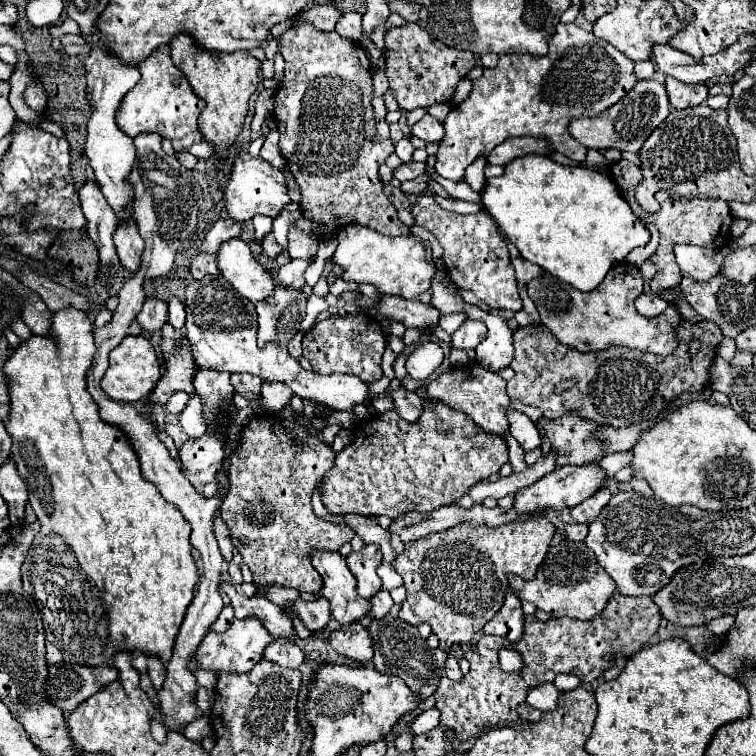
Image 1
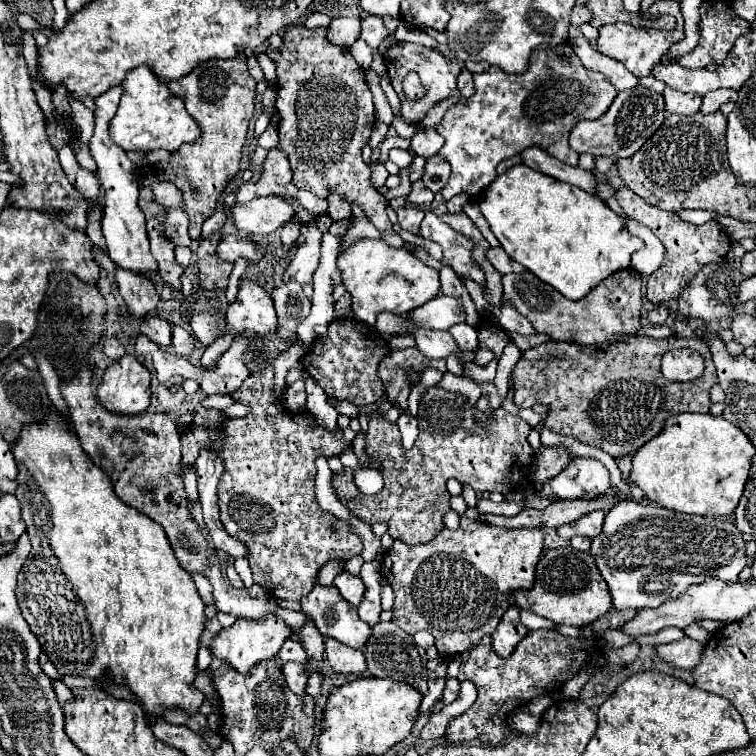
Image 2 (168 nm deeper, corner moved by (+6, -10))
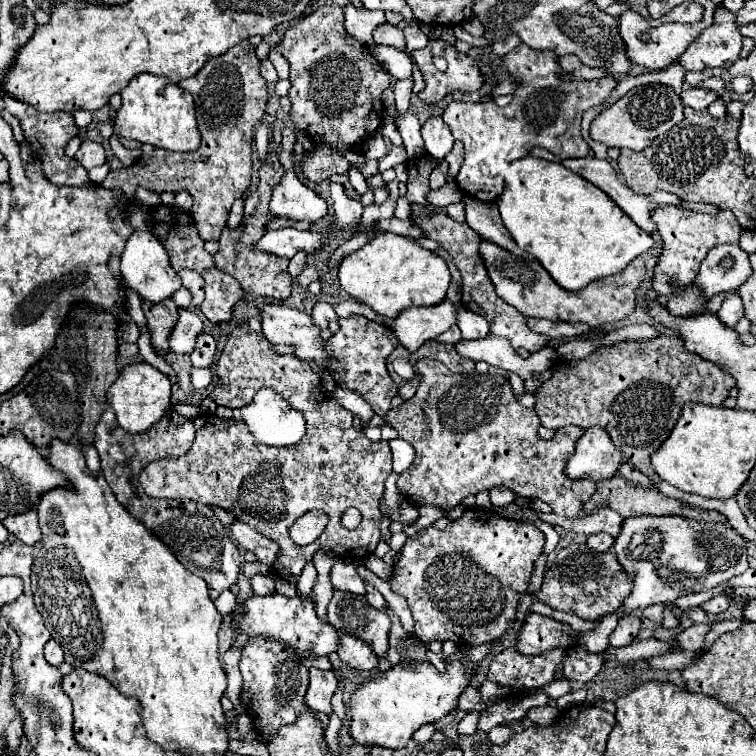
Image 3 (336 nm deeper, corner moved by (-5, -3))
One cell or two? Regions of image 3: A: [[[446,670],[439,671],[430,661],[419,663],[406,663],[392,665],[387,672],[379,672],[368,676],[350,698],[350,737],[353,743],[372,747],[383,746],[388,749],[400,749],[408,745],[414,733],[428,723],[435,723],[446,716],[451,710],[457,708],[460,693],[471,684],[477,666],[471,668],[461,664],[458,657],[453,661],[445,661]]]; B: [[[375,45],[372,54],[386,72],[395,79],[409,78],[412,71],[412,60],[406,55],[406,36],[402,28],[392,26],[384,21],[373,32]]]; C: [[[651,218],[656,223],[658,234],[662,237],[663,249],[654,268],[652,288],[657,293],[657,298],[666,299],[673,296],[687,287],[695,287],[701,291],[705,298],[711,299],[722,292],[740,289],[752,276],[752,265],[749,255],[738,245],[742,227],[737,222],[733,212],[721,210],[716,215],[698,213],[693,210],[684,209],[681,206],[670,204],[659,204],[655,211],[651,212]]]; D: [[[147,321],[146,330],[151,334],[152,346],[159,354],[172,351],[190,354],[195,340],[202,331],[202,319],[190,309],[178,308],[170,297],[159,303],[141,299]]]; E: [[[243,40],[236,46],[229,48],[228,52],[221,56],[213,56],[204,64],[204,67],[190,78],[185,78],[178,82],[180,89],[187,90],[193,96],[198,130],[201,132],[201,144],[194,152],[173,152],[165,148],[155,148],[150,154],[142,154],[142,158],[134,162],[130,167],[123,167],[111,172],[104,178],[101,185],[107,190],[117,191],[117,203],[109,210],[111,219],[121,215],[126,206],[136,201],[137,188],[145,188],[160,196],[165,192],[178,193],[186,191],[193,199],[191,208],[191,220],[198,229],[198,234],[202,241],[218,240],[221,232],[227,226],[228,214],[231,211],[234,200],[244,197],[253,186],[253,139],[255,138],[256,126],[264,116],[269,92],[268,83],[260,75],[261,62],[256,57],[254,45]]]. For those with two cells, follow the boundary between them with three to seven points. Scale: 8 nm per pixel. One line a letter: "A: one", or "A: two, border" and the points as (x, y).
A: one
B: two, border (375, 44), (392, 46), (403, 51)
C: two, border (737, 245), (723, 243), (714, 246), (701, 261), (691, 286)
D: two, border (179, 309), (175, 324), (167, 338), (170, 350)
E: one

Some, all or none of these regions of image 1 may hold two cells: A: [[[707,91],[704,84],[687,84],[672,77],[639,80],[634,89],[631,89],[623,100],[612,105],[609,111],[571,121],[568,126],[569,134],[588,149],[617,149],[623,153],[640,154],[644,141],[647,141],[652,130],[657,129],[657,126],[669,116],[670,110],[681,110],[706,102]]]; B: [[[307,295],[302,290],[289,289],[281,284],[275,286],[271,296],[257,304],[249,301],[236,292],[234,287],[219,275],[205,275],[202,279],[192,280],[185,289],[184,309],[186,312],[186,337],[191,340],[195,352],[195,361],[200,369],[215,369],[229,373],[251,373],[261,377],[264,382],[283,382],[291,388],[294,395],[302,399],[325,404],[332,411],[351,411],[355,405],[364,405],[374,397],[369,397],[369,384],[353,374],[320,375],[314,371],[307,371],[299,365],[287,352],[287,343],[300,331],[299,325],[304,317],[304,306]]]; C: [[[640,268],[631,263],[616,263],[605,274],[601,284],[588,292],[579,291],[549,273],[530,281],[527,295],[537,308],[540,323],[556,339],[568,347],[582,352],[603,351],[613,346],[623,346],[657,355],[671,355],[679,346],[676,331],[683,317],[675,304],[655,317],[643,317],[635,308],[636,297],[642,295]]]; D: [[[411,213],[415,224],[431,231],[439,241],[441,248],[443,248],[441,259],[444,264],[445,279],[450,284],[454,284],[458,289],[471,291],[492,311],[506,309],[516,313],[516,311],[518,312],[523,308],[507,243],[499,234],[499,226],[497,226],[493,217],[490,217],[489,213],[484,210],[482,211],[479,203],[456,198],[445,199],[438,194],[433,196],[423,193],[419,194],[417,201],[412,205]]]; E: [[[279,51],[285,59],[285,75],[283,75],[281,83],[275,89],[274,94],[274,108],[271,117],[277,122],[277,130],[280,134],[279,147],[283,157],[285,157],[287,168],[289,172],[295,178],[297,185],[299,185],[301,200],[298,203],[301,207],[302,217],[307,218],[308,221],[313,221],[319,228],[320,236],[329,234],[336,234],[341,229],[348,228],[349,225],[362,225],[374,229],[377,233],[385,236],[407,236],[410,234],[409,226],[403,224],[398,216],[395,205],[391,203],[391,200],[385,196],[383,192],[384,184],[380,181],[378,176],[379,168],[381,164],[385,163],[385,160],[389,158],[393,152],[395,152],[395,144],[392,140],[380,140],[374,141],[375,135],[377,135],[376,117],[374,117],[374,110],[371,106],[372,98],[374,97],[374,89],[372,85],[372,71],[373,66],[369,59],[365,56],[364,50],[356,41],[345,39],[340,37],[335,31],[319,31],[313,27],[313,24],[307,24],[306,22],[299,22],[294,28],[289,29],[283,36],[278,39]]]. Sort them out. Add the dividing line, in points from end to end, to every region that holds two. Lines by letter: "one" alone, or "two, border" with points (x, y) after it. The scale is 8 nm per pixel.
A: two, border (663, 79), (663, 87), (670, 109)
B: two, border (255, 304), (257, 345), (261, 347), (268, 343), (276, 343), (285, 346)
C: one
D: two, border (434, 196), (435, 201), (447, 210), (459, 213), (481, 211)
E: one

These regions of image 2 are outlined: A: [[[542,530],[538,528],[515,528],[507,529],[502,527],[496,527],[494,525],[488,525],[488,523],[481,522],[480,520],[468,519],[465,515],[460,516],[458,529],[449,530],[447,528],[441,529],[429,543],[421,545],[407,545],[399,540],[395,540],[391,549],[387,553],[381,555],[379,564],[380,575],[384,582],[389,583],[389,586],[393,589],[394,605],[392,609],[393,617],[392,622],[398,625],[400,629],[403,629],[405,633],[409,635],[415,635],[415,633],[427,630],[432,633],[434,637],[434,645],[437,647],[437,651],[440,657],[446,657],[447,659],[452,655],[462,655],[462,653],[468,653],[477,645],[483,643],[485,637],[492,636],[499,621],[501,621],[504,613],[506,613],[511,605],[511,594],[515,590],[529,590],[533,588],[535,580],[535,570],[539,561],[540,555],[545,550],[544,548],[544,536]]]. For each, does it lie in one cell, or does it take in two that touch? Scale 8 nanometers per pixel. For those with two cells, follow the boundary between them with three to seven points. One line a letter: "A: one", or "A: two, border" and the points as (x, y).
A: one

